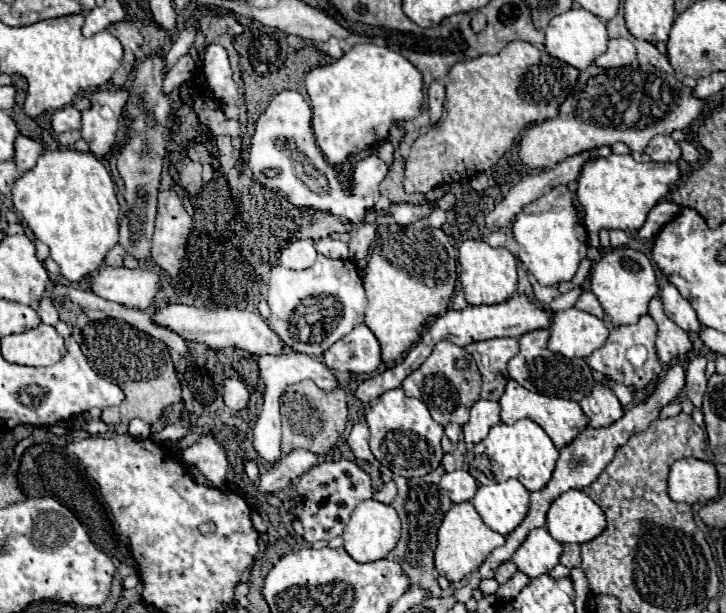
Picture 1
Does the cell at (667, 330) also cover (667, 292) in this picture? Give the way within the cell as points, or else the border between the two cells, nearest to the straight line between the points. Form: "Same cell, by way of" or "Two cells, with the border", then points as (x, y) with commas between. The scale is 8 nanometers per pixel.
Two cells, with the border (656, 297), (661, 299), (665, 316), (668, 316), (669, 320), (672, 320), (679, 328), (686, 330), (686, 333), (691, 335)

